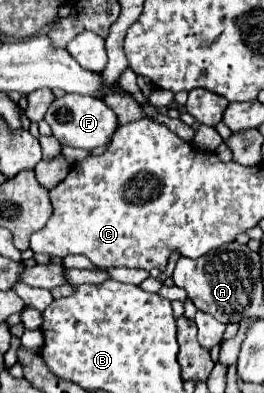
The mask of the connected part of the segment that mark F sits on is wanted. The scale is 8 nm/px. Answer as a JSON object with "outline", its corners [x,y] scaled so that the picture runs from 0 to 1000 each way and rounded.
{"outline":[[[246,239],[239,249],[208,249],[208,260],[186,270],[170,290],[170,310],[193,321],[201,346],[239,366],[239,372],[277,372],[277,377],[375,377],[405,372],[451,326],[436,285],[375,249],[360,244],[314,244],[314,239]]]}

